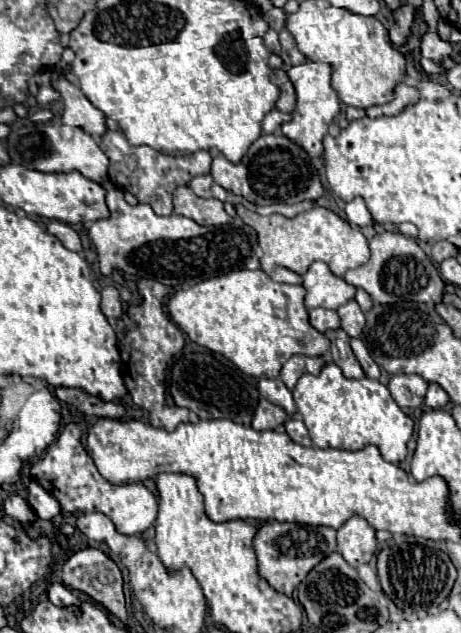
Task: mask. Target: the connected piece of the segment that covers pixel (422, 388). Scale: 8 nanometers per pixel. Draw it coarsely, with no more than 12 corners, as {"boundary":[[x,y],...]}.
{"boundary":[[395,374],[387,386],[401,408],[423,404],[429,384]]}

